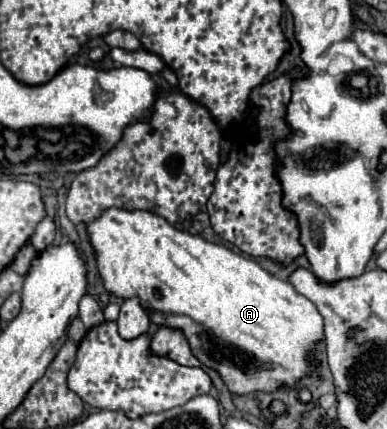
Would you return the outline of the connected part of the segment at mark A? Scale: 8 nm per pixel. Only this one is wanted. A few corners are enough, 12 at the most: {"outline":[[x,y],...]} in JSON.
{"outline":[[152,211],[86,225],[108,293],[234,395],[292,387],[312,301]]}

